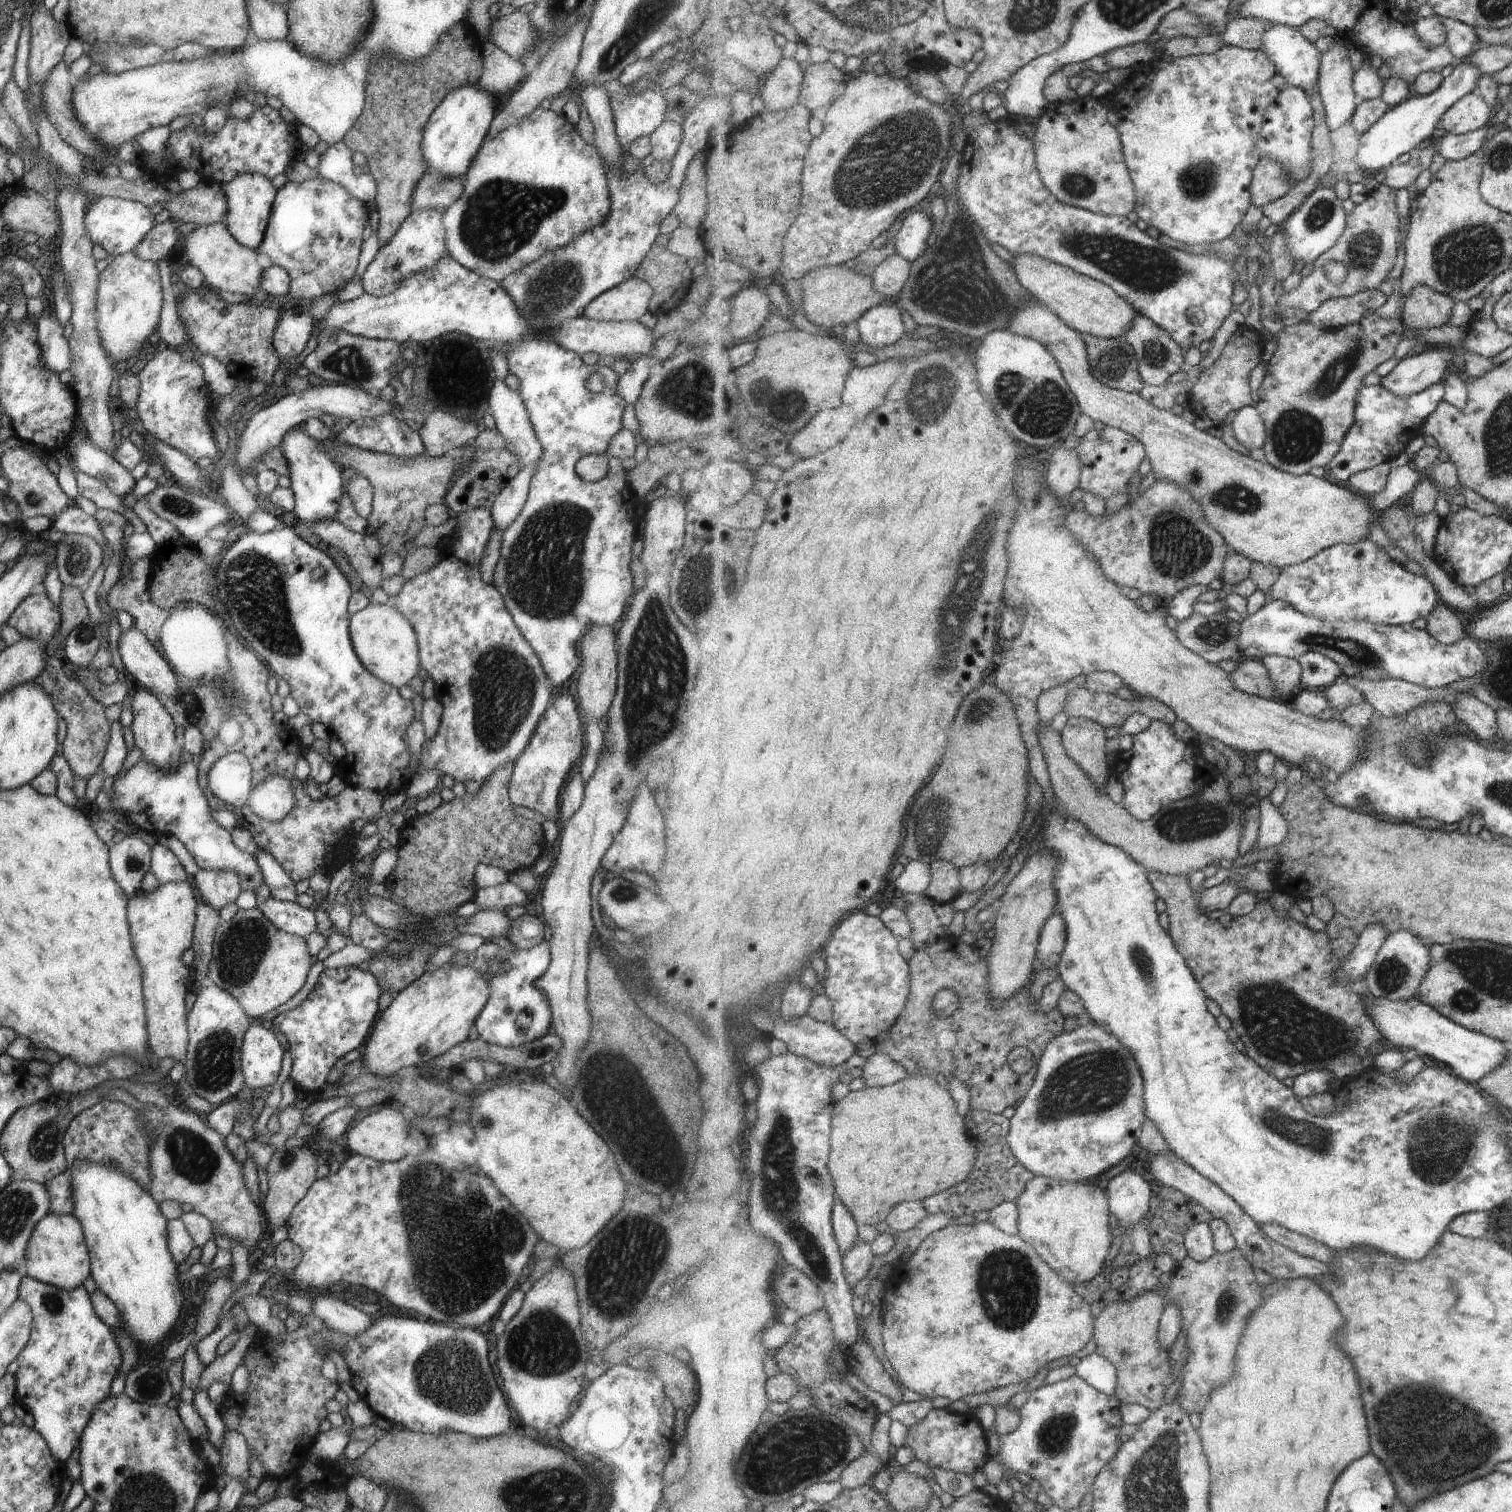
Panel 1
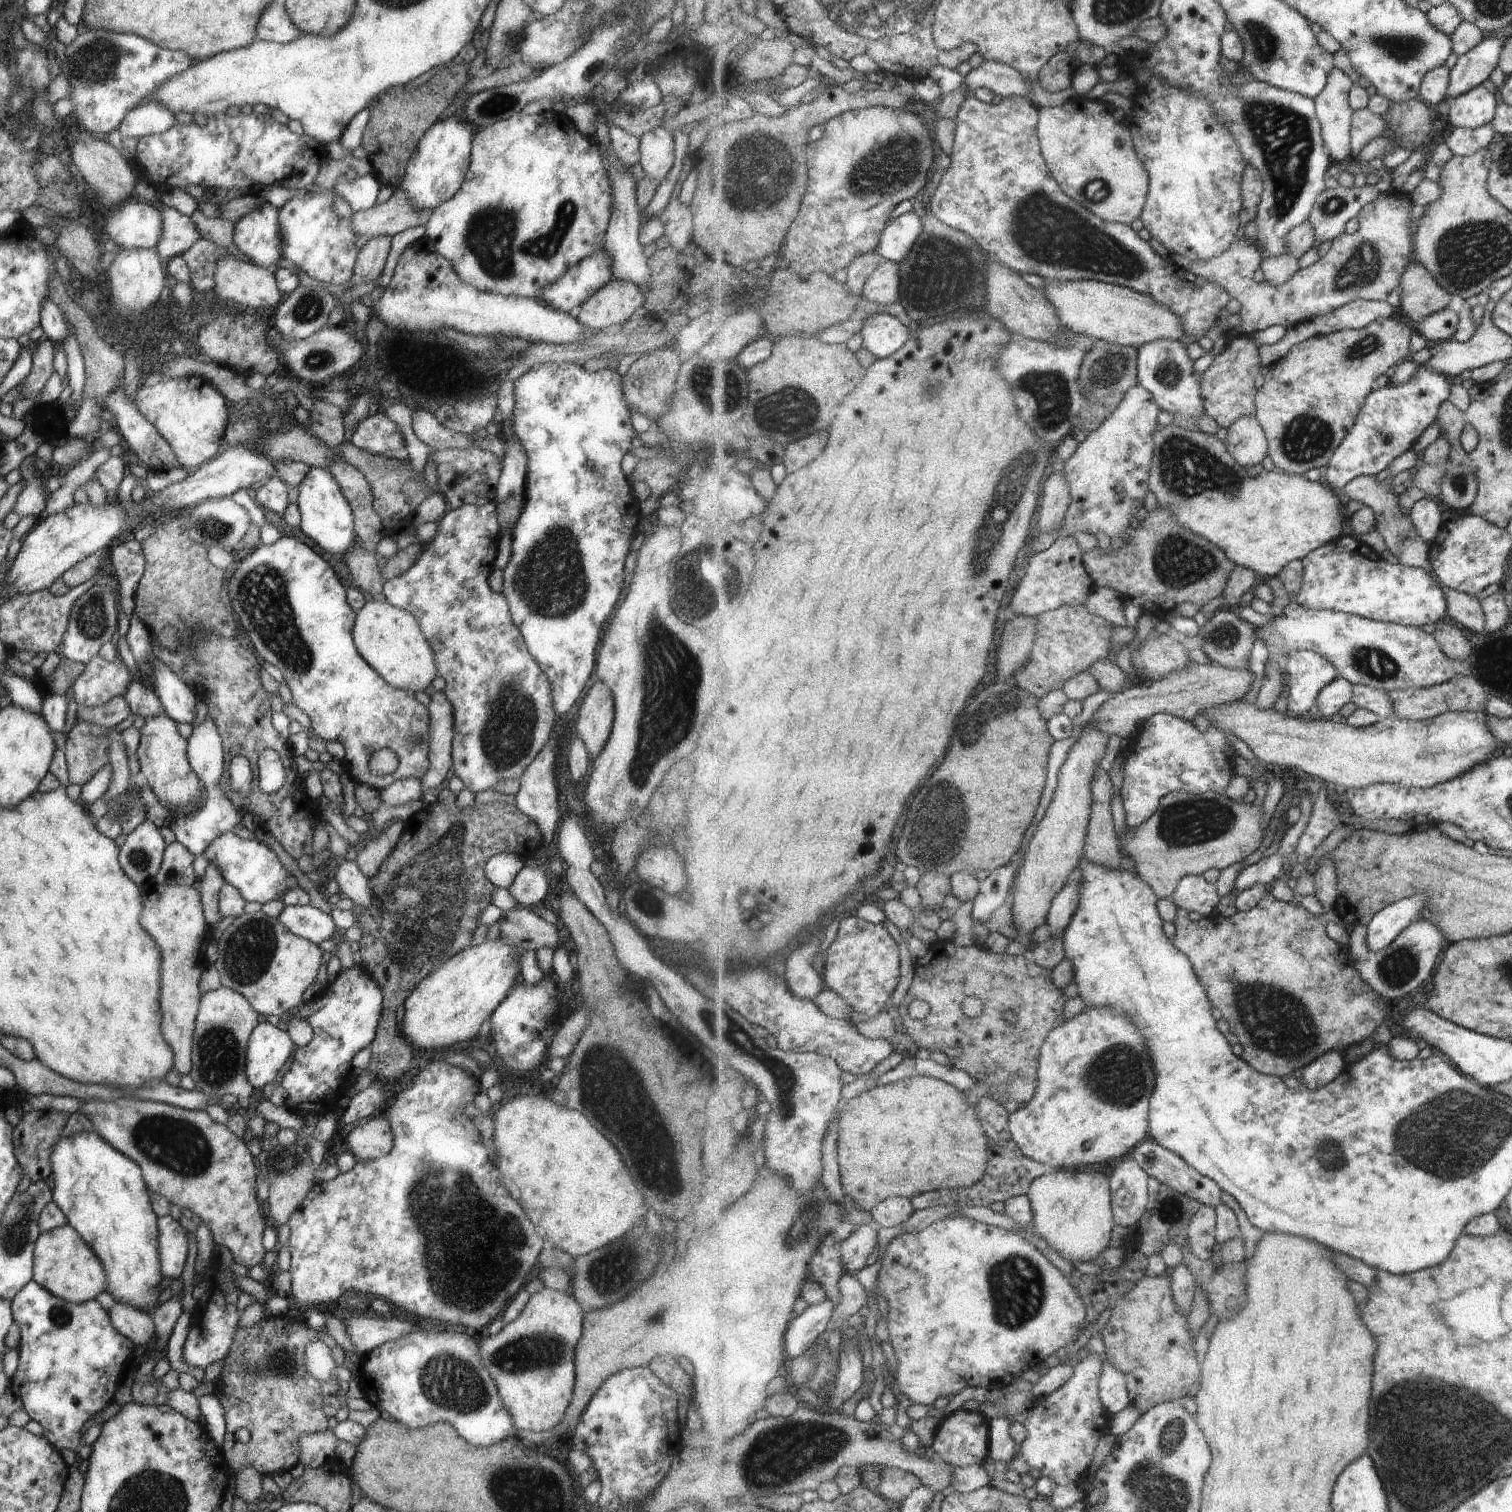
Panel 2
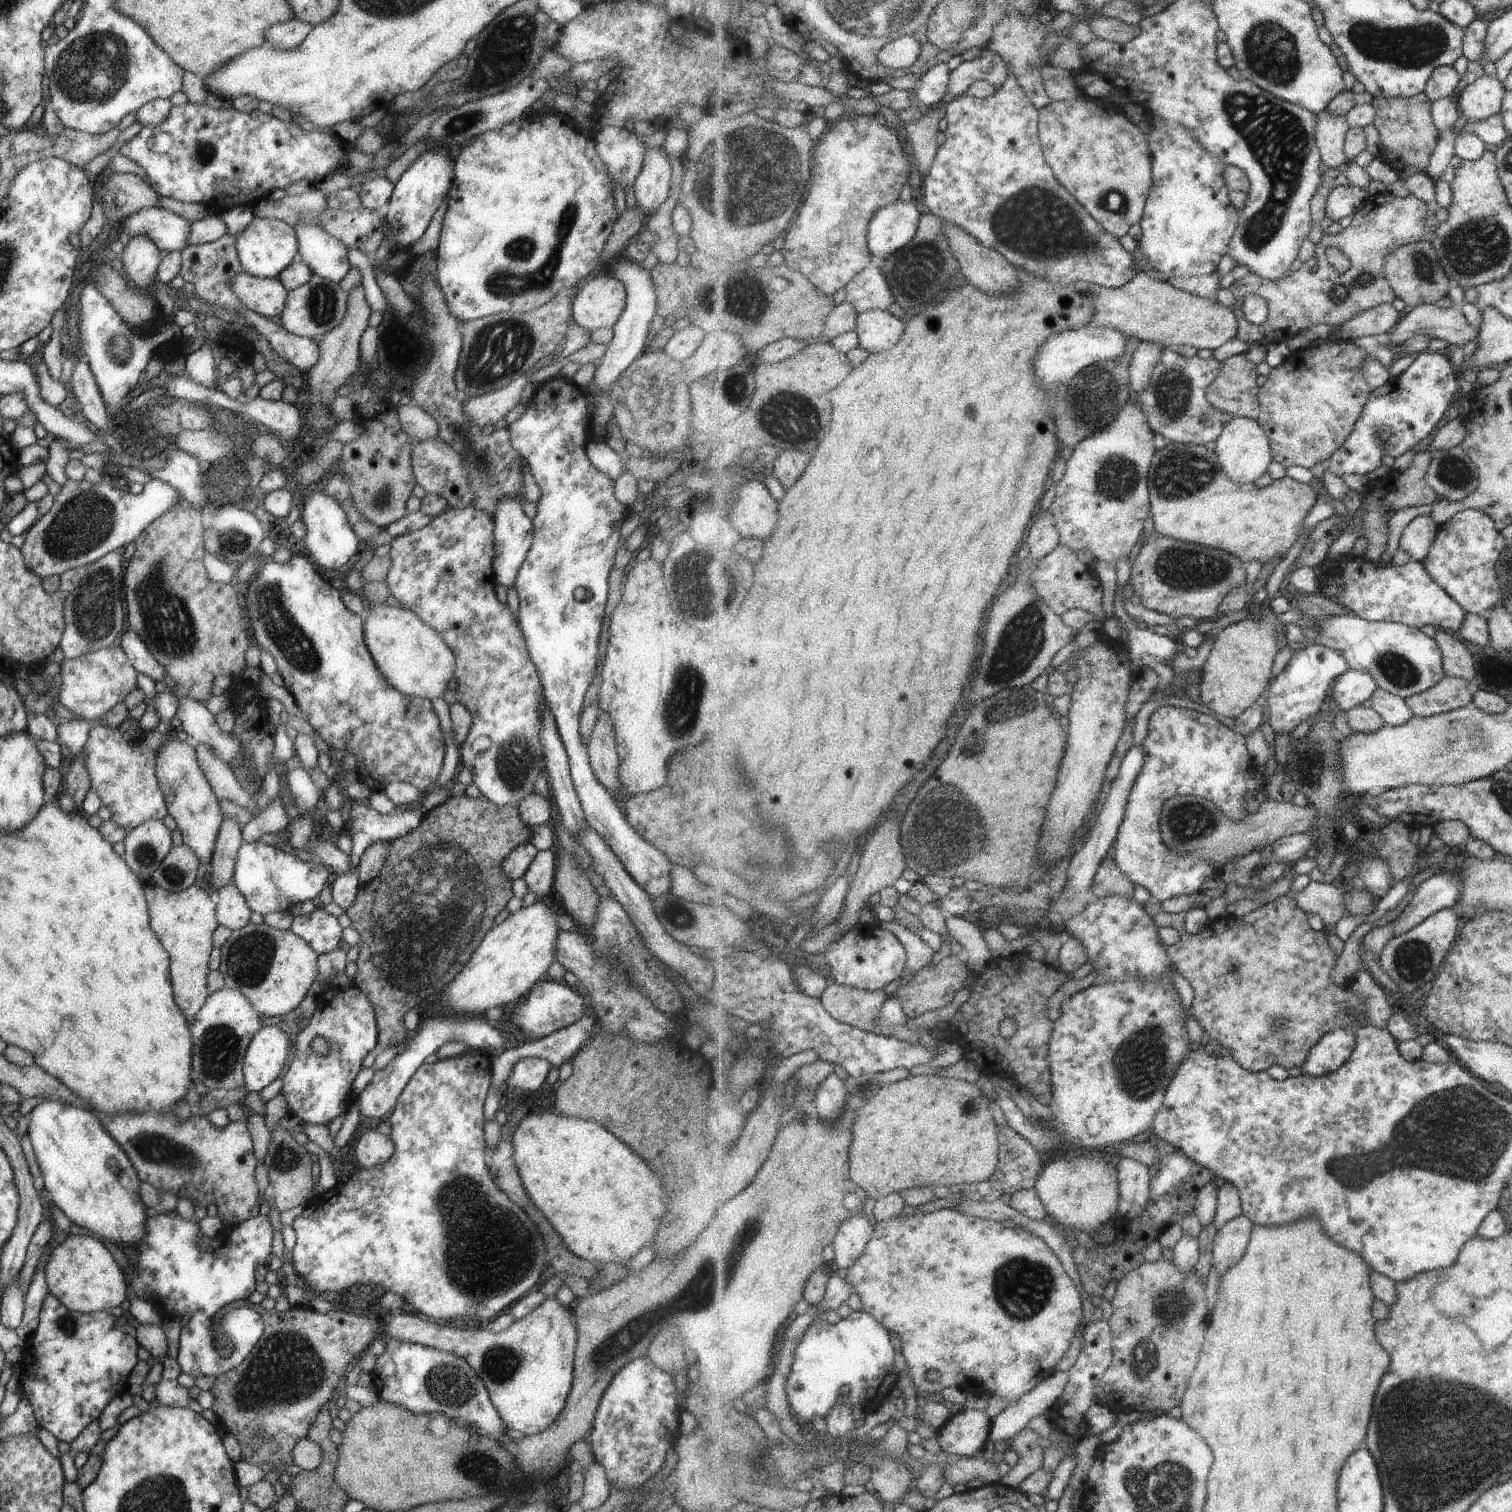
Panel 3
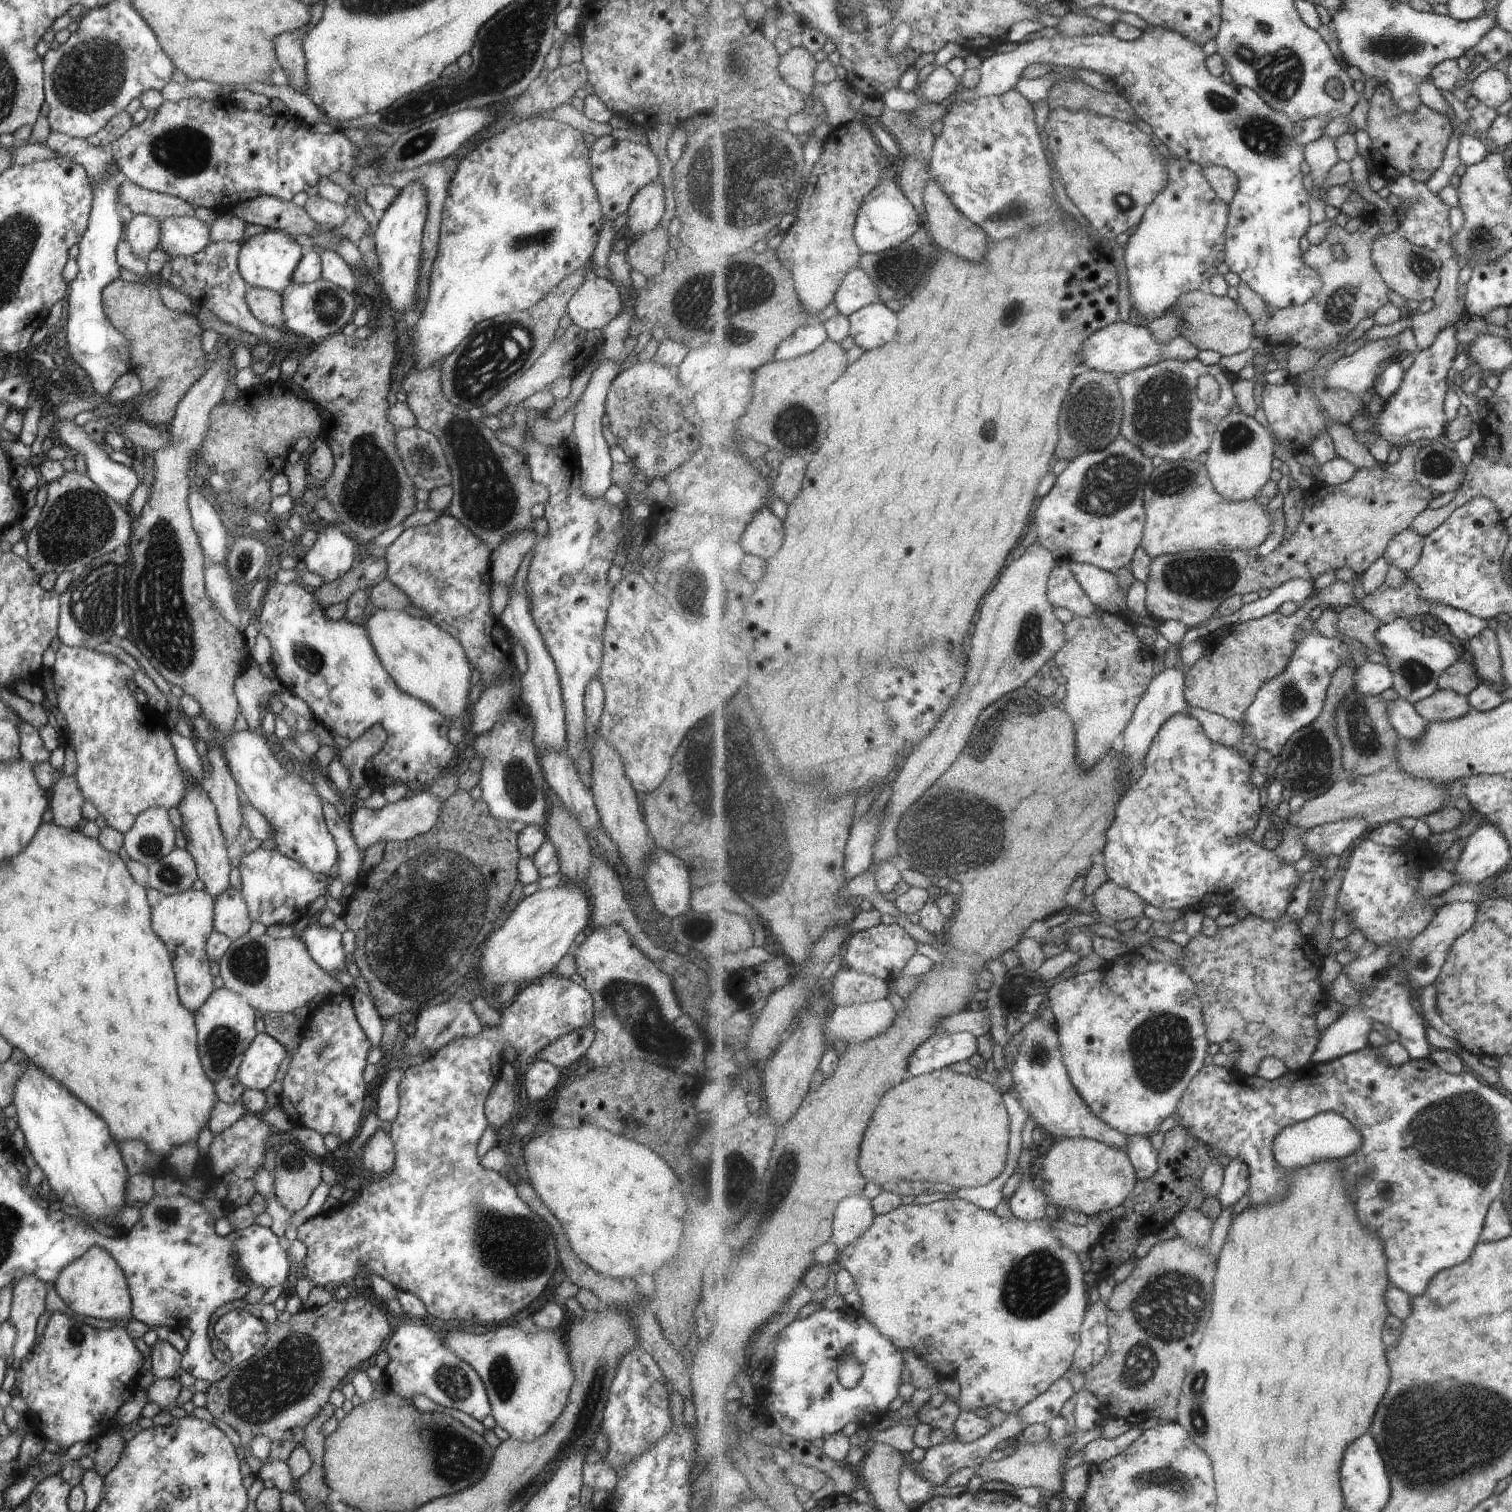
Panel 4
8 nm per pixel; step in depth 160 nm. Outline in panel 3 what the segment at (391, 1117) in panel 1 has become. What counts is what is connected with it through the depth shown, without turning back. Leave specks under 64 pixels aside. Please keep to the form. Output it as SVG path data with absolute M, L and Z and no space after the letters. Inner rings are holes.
M373 1125L355 1142L355 1158L361 1167L370 1167L385 1162L393 1154L394 1144L389 1135L381 1134Z

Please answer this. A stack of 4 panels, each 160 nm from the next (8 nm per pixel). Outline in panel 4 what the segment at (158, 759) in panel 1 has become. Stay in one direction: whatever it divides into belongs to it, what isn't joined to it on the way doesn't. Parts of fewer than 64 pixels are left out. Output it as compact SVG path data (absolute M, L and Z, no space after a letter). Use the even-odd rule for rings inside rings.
M187 778L184 782L184 791L176 804L176 808L181 817L180 831L186 840L184 849L193 859L196 878L203 882L204 891L215 898L229 886L229 871L232 869L234 861L231 861L225 853L225 840L218 825L215 807L204 787Z

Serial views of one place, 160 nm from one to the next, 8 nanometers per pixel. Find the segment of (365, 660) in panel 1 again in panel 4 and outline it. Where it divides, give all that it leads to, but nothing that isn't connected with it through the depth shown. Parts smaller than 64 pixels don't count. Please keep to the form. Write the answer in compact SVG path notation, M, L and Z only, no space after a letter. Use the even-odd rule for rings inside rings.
M378 609L361 623L378 661L403 693L433 707L448 722L463 714L460 719L465 725L470 706L467 701L468 680L472 670L456 638L427 619L411 617L405 611L395 609Z

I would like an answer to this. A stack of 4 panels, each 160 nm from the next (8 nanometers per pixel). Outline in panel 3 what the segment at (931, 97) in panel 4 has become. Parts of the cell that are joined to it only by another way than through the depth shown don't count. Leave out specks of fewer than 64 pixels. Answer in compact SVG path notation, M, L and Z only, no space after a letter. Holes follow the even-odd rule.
M983 48L979 57L972 61L963 61L950 72L948 100L967 95L974 82L985 81L999 88L1009 77L1005 57L989 48Z

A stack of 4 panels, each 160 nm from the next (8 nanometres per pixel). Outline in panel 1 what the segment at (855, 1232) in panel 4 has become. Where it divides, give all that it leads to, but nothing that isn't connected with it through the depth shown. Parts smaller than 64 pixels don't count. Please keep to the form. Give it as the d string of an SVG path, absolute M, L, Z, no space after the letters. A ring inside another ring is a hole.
M864 1240L857 1241L856 1245L844 1254L844 1273L850 1290L853 1290L857 1283L869 1274L875 1256L871 1242Z

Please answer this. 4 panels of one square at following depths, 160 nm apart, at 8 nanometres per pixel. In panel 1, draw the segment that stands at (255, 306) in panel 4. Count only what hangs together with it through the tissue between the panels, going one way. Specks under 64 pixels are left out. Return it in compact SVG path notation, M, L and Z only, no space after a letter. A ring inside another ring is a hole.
M222 221L197 225L187 235L183 235L182 246L188 264L201 272L209 288L217 291L238 292L250 297L259 292L262 268L255 261L257 252L240 245L229 234Z

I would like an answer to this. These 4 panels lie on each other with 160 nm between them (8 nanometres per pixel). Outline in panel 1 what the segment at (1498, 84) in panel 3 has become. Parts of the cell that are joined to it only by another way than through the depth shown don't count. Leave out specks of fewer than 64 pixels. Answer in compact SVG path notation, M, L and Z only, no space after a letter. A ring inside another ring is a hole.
M1477 92L1469 93L1453 103L1442 118L1440 125L1447 133L1462 135L1478 131L1492 121L1493 110Z

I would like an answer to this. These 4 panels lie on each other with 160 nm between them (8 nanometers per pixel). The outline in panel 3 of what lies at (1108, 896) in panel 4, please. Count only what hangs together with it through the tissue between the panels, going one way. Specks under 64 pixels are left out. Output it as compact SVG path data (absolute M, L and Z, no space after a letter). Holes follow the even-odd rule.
M1105 857L1096 874L1091 890L1095 897L1125 895L1132 897L1135 883L1132 878L1117 866L1114 858Z

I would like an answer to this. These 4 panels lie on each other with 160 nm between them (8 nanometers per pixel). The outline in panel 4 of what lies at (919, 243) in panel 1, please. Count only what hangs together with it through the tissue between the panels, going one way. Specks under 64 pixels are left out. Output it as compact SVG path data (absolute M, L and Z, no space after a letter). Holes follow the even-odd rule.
M888 179L865 197L856 220L856 241L863 253L879 254L901 246L921 226L916 206L913 206L895 179Z

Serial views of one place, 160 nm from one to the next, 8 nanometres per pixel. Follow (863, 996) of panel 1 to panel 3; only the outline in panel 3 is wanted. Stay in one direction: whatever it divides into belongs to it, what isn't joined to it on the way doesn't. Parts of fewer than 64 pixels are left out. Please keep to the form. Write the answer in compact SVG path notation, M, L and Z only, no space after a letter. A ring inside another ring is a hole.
M856 924L844 937L831 943L822 956L830 966L835 982L846 987L878 991L902 976L908 954L899 937L876 924Z

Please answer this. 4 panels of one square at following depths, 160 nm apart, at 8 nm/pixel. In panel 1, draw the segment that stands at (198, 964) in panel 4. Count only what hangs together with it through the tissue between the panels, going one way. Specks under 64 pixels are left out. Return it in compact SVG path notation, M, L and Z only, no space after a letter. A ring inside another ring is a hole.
M187 881L160 883L151 892L135 892L127 898L126 915L134 957L142 970L142 995L145 1009L146 1044L158 1059L173 1058L181 1062L185 1058L188 1032L186 1029L186 1012L183 1002L185 992L191 988L189 980L190 966L180 961L182 952L191 946L193 925L196 917L198 900Z

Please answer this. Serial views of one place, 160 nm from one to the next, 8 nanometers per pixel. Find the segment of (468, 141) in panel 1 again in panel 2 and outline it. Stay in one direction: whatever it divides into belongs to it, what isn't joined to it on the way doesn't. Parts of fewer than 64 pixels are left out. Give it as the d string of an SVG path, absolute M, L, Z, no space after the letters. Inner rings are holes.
M458 111L445 118L437 119L421 135L415 150L406 162L406 173L401 187L416 209L435 208L439 203L453 196L463 182L470 161L470 146L476 132L465 119L458 119Z

